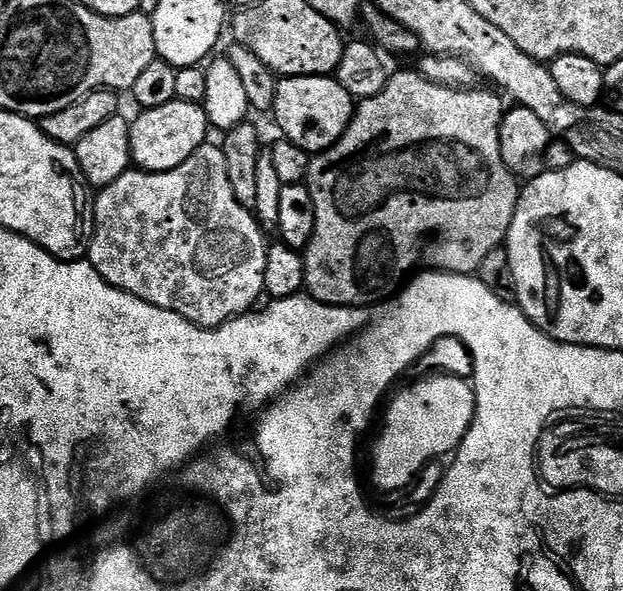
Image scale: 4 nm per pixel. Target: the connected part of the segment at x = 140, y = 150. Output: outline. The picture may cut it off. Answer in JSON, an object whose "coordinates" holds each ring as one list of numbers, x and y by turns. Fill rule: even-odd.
{"coordinates":[[172,101,171,103,163,103,163,107,155,107,138,112,137,118,132,118,129,126,129,134,131,135,131,155,133,156,132,164,136,168,144,169,147,173,162,173,163,171,171,171,175,167,179,167,179,163,183,163,188,159,195,150,206,144,208,133,211,133,211,126,204,108,190,101]]}

